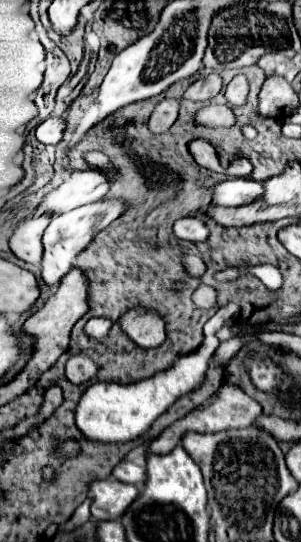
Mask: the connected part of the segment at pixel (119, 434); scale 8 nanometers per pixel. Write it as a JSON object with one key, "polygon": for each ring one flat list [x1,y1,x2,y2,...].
{"polygon":[[216,314,212,316,203,327,204,344,196,352,178,358,178,362,172,364,170,368,156,372,150,378,142,378,128,384,94,382,92,386,88,386,76,406,76,428,84,434,84,438,90,442,102,442,102,444,134,442,136,438,144,436,154,424,154,420,160,414,164,414,178,398,198,390,206,378,210,358,220,345,220,341,214,335,218,331,214,318,218,316]]}

